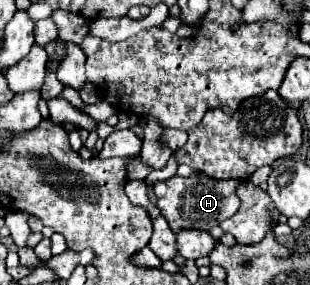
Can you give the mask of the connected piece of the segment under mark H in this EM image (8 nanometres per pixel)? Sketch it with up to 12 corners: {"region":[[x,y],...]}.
{"region":[[238,180],[154,184],[170,230],[210,230],[240,208]]}

